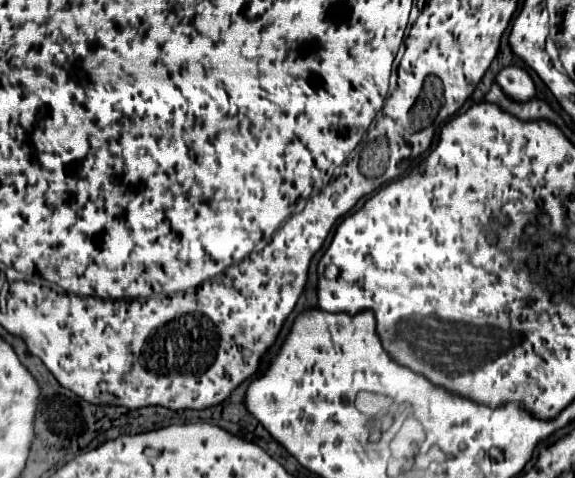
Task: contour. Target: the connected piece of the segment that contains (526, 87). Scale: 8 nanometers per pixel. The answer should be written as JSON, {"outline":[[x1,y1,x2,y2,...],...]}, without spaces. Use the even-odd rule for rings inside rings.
{"outline":[[511,65,505,67,499,75,497,81,501,85,501,89,513,97,515,101,527,101,535,95,535,83,531,79,531,75,527,73,527,69,519,67,519,65]]}

